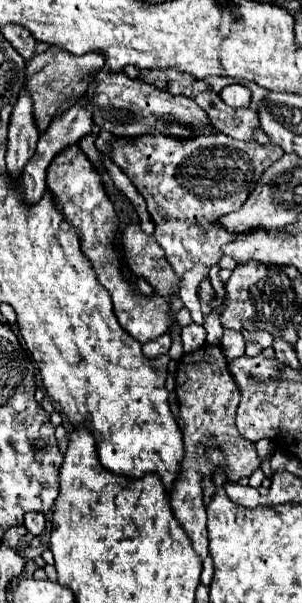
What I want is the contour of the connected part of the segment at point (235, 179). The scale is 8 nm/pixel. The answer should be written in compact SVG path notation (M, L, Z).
M223 133L199 135L193 139L175 139L169 135L141 135L137 139L111 139L109 155L115 165L133 181L137 191L145 197L147 211L155 223L155 239L163 247L169 265L175 275L179 275L179 295L183 305L191 311L191 317L197 325L203 325L203 313L199 303L199 283L209 277L211 265L221 259L221 247L235 239L235 235L221 229L215 221L235 209L239 209L253 187L259 183L263 171L283 155L281 147L259 145L257 141L239 141Z

